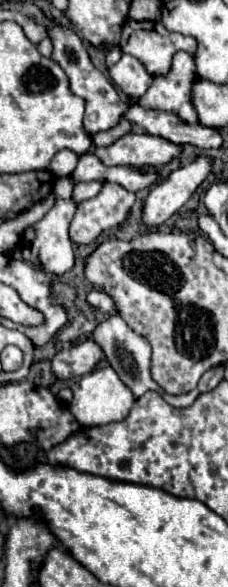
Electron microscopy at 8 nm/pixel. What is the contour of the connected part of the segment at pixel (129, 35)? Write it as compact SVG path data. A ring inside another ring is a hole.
M128 20L122 30L122 52L138 58L152 76L164 76L172 68L176 52L196 52L198 42L190 36L168 32L160 22Z

